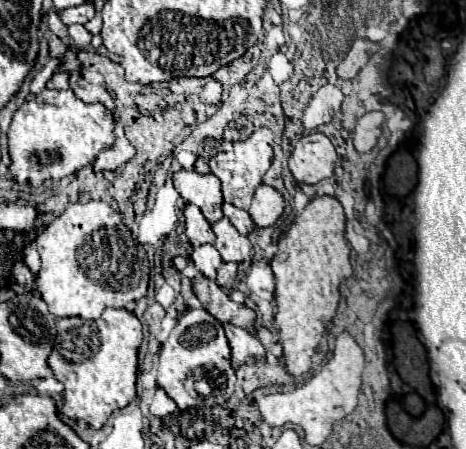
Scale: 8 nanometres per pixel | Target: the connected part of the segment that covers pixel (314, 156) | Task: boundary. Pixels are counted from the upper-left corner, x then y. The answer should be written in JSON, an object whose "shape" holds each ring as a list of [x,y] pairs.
{"shape":[[[313,132],[301,136],[295,144],[289,158],[289,168],[297,182],[317,184],[319,180],[333,176],[333,160],[337,160],[337,152],[331,140],[321,132]]]}

